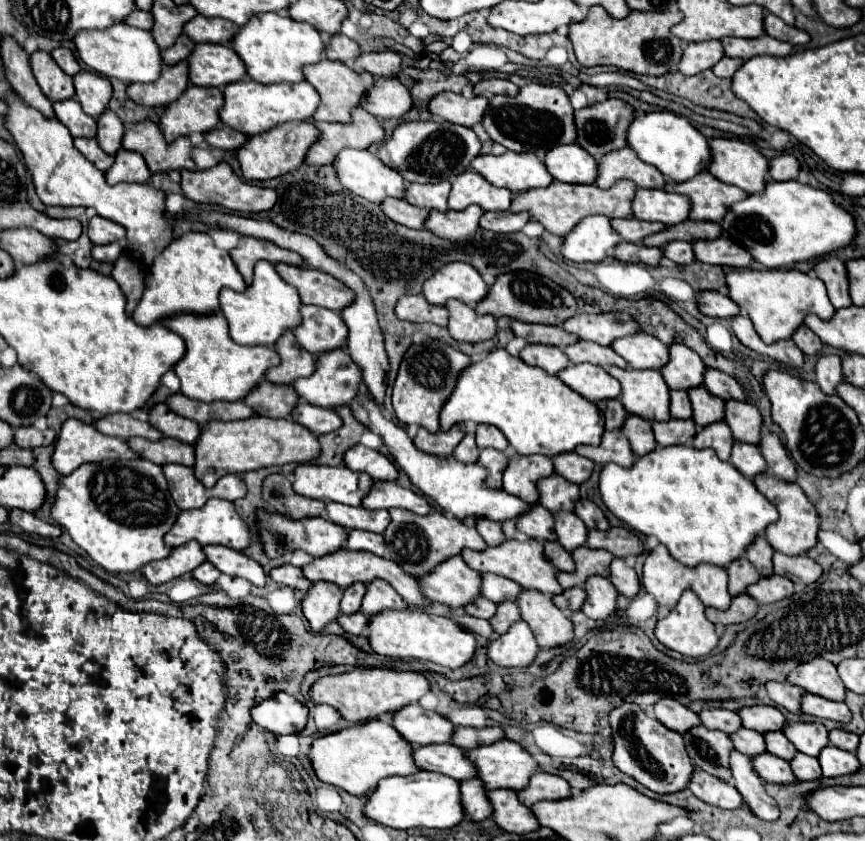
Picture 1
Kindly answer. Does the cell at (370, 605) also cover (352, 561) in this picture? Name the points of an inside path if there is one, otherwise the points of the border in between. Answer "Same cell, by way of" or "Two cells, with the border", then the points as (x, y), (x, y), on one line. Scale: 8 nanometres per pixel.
Two cells, with the border (366, 585), (381, 578), (383, 581), (391, 584), (394, 590), (409, 605)

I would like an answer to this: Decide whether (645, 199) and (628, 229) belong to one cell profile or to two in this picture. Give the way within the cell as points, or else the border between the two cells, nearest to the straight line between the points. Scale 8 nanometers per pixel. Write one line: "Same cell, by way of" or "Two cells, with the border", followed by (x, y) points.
Two cells, with the border (635, 217), (639, 218), (640, 220), (645, 220), (648, 222), (661, 222), (662, 224), (665, 224), (667, 227)

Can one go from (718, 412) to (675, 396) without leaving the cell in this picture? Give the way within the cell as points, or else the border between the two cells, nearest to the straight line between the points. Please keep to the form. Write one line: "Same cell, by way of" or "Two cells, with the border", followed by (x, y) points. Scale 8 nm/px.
Two cells, with the border (687, 391), (693, 410), (692, 418)

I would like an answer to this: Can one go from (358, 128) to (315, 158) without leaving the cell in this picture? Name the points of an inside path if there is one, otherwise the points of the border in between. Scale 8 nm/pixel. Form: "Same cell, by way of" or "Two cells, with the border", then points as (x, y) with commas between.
Same cell, by way of (336, 143)

